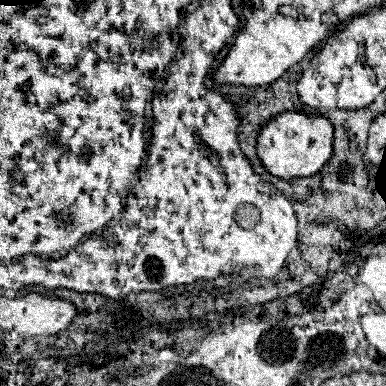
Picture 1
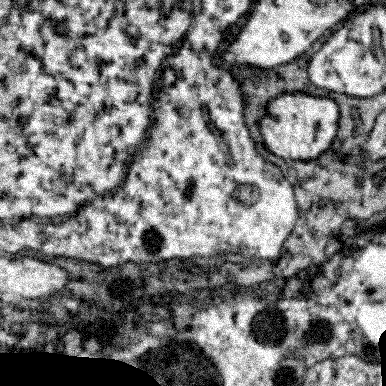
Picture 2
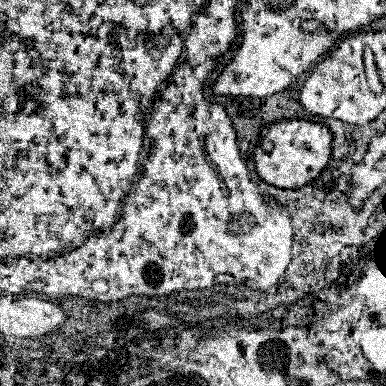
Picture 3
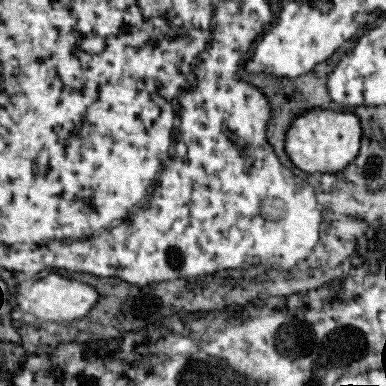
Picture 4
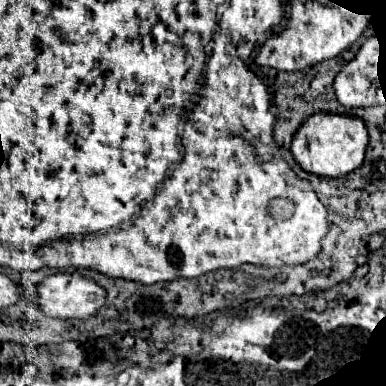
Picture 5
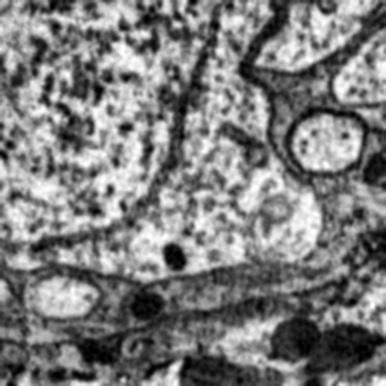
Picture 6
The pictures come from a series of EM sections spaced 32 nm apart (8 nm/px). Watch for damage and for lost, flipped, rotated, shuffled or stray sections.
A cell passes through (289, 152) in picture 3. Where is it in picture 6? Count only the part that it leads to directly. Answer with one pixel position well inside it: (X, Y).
(323, 143)

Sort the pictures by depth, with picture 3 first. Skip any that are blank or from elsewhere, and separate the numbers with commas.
3, 2, 1, 4, 6, 5

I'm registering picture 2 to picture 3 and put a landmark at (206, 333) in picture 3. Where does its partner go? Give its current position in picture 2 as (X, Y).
(203, 302)

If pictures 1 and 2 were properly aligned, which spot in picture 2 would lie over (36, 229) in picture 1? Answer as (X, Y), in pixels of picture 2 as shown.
(39, 191)

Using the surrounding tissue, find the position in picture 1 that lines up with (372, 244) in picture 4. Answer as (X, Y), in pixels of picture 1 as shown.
(351, 247)

